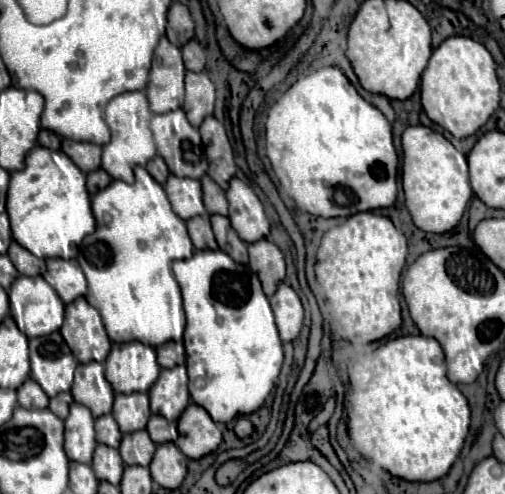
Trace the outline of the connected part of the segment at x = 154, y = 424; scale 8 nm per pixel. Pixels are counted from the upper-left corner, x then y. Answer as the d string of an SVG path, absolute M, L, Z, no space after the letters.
M151 415L147 423L147 431L155 443L173 442L179 436L177 424L170 422L161 415Z

